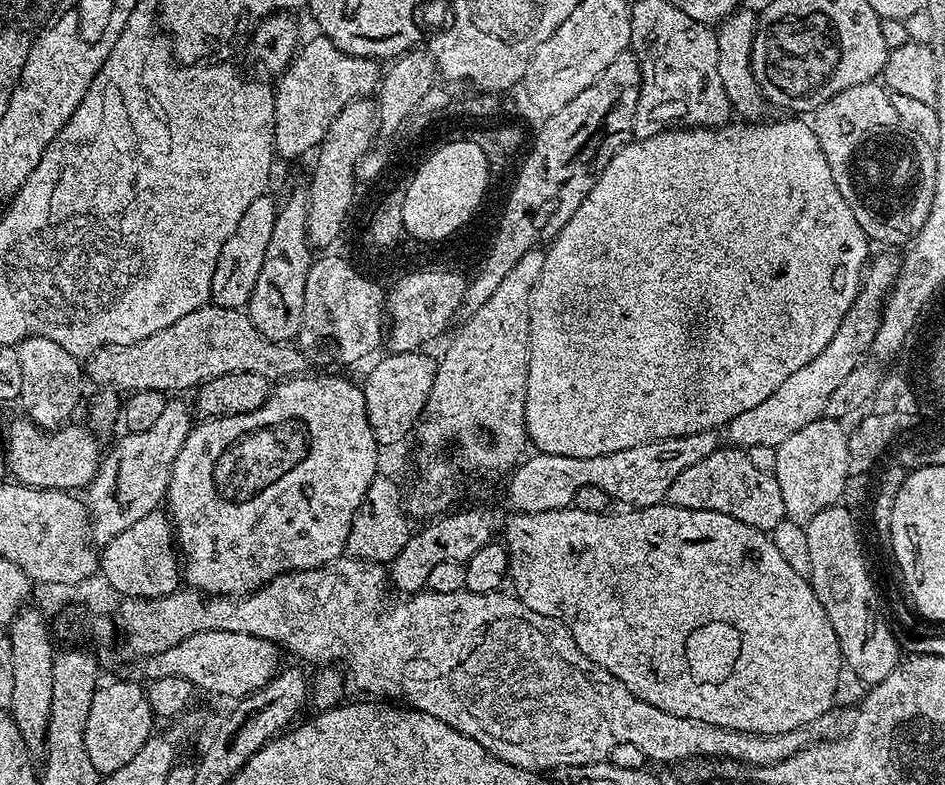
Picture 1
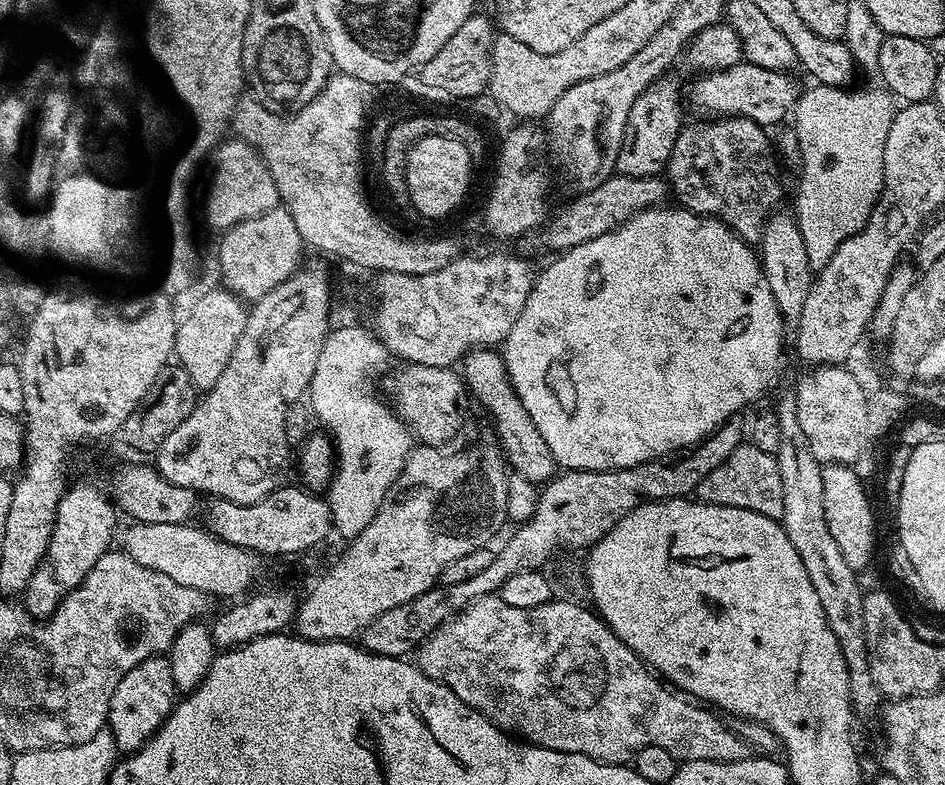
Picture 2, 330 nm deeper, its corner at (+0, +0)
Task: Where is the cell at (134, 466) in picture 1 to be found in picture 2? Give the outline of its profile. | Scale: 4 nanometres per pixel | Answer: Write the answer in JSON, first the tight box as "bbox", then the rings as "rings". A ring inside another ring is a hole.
{"bbox":[175,290,248,390],"rings":[[[227,290],[219,291],[206,293],[176,326],[175,359],[190,374],[190,382],[198,390],[210,389],[222,378],[222,370],[226,370],[226,362],[230,362],[230,354],[234,354],[234,346],[238,346],[248,322],[245,301]]]}

